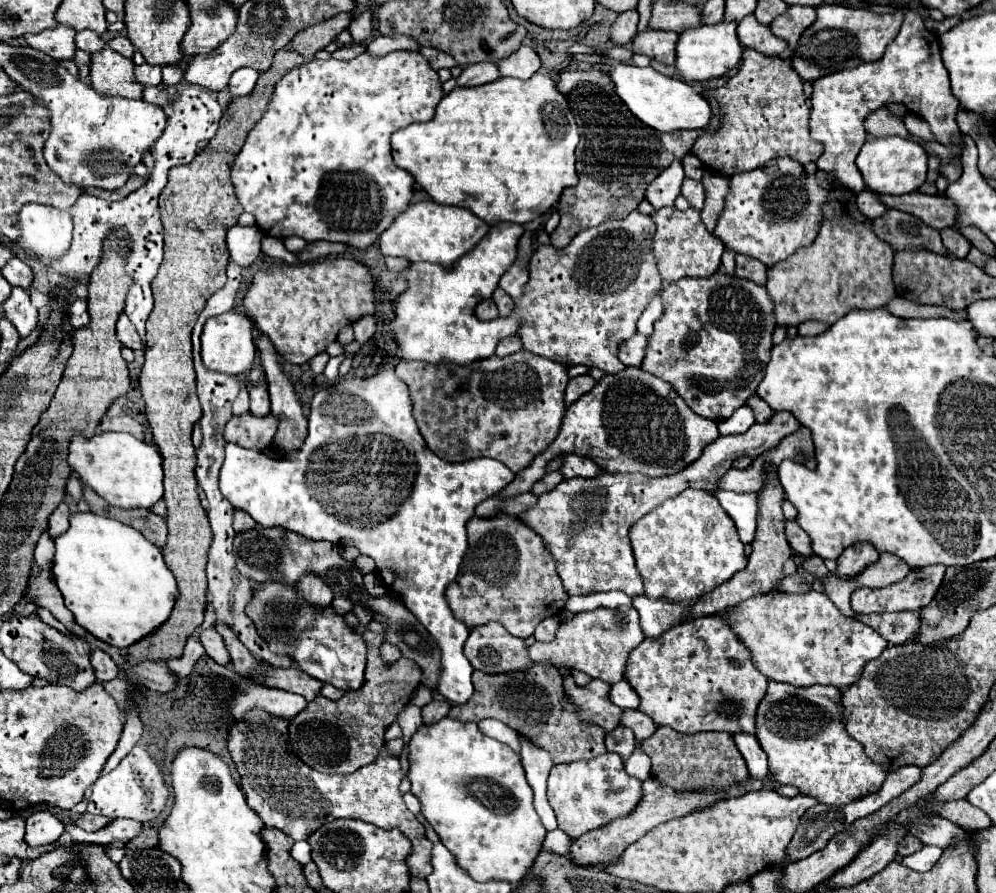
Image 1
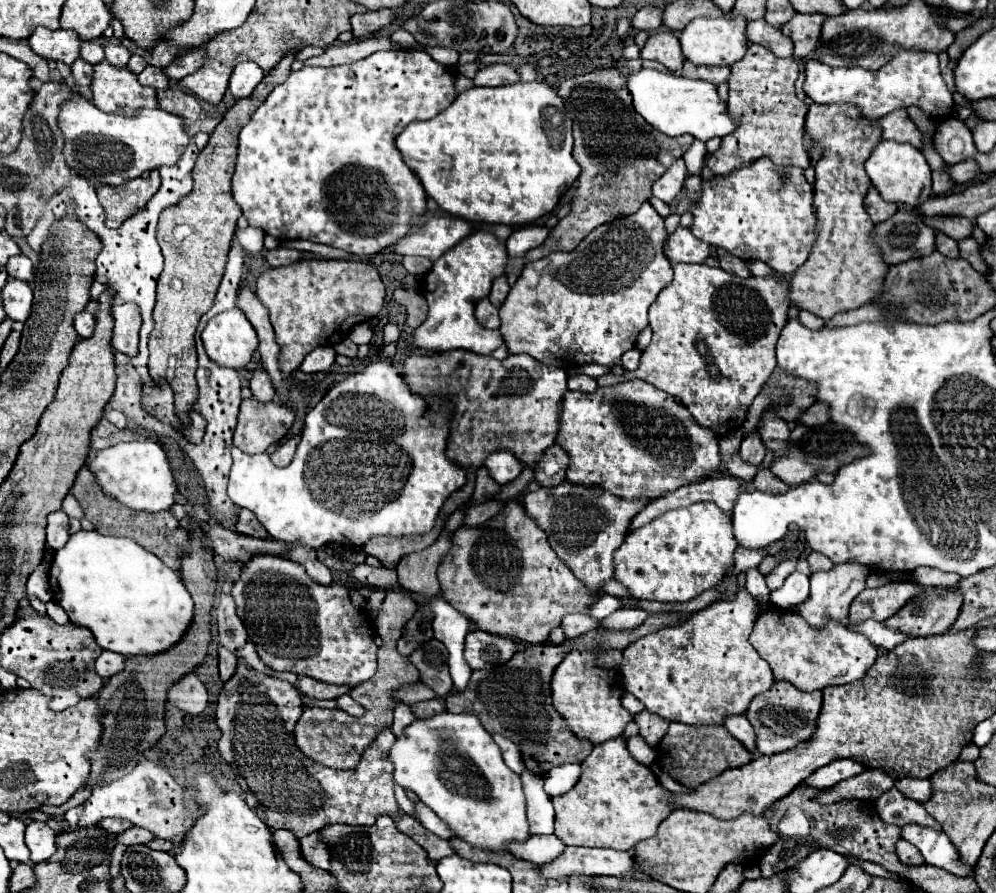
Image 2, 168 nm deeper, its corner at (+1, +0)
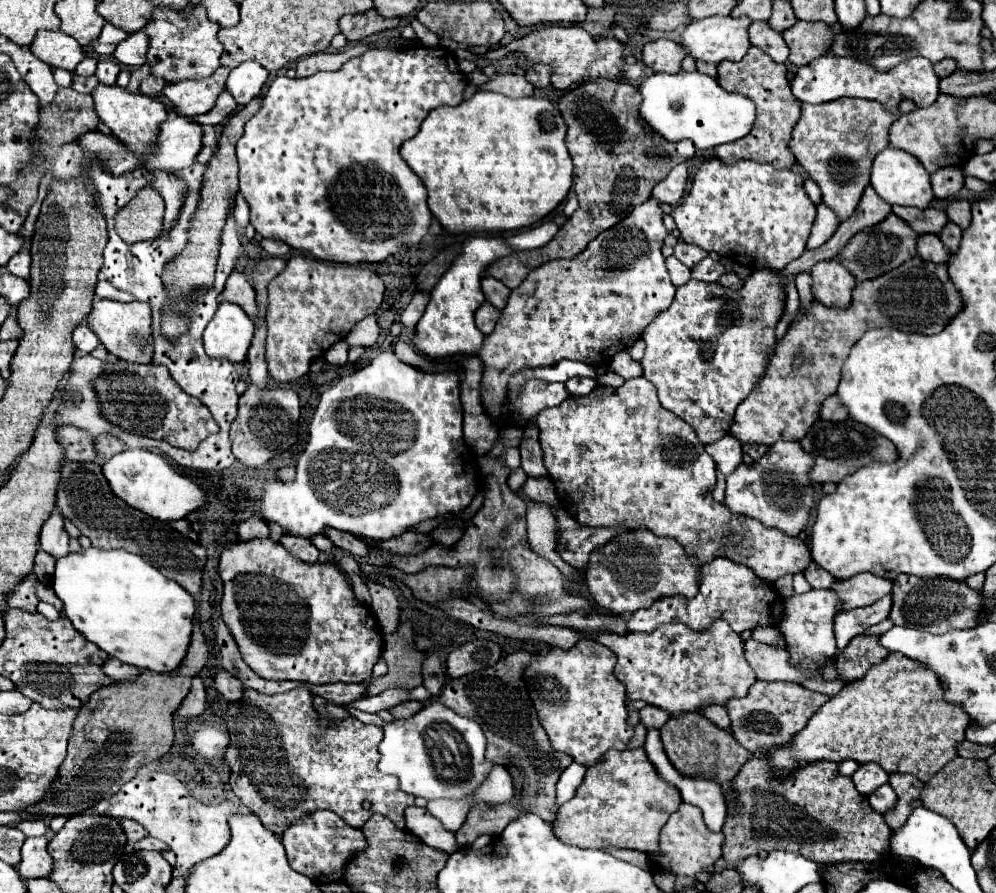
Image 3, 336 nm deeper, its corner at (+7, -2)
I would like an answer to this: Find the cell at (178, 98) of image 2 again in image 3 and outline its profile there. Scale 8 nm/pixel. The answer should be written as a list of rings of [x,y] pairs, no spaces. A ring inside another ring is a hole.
[[[224,90],[220,96],[218,96],[218,102],[216,106],[208,112],[208,114],[202,114],[202,116],[194,116],[198,124],[210,124],[210,126],[218,126],[222,124],[226,118],[230,118],[234,112],[238,110],[238,104],[236,100],[232,100],[232,94],[228,90]]]

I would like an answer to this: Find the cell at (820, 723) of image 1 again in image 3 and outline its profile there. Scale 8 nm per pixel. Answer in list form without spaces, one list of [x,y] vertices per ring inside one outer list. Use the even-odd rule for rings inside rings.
[[[754,682],[744,698],[732,698],[726,704],[730,716],[730,730],[740,746],[754,752],[756,748],[776,748],[788,744],[808,720],[818,712],[828,696],[812,692],[792,682]]]

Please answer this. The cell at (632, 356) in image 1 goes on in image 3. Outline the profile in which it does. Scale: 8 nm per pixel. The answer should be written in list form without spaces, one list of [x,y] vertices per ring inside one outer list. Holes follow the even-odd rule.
[[[624,350],[624,352],[618,352],[612,360],[610,360],[610,368],[616,372],[616,374],[620,374],[622,378],[638,378],[638,376],[642,376],[642,366],[640,366],[640,362],[634,362],[632,358],[630,358],[630,354]]]

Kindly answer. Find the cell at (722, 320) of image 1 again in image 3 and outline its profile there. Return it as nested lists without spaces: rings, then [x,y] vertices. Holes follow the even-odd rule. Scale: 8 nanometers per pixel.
[[[868,186],[856,212],[840,224],[836,234],[820,248],[804,250],[782,274],[776,274],[776,270],[756,270],[738,292],[722,288],[718,282],[708,284],[700,280],[690,280],[678,288],[672,306],[660,312],[642,334],[646,354],[640,364],[644,378],[658,388],[660,404],[688,422],[702,444],[726,436],[738,404],[764,374],[764,352],[776,346],[774,326],[784,308],[784,280],[810,270],[818,260],[832,260],[856,232],[880,224],[890,212],[892,206]]]

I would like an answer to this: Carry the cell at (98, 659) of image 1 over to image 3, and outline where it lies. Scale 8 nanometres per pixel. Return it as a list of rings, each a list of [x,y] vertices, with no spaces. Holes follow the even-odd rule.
[[[108,658],[104,662],[104,672],[114,680],[114,682],[122,682],[122,680],[136,680],[140,676],[138,668],[132,668],[130,664],[124,664],[116,658]]]

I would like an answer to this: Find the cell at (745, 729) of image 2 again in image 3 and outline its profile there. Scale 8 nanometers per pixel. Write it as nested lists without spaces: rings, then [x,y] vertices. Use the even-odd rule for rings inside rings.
[[[704,704],[704,706],[700,708],[700,712],[702,712],[708,720],[712,720],[716,726],[720,726],[720,728],[724,728],[724,730],[730,728],[728,712],[726,712],[724,706],[720,706],[720,704]]]

